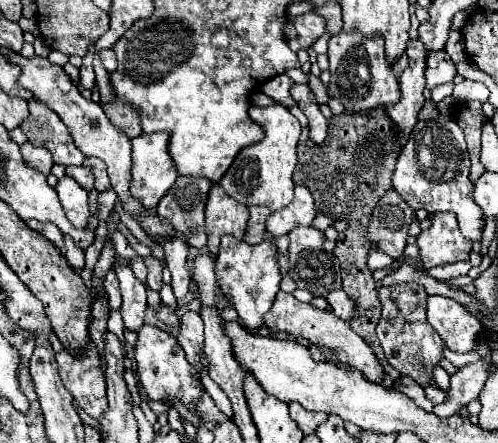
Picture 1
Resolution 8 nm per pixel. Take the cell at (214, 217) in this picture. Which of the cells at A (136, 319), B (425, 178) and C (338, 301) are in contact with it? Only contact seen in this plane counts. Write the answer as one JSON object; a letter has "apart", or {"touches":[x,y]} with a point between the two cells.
{"A":"apart","B":"apart","C":"apart"}

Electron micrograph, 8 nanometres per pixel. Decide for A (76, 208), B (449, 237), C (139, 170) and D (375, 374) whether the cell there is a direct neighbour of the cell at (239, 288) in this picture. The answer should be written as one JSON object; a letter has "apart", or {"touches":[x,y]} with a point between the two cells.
{"A":"apart","B":"apart","C":"apart","D":{"touches":[270,308]}}

